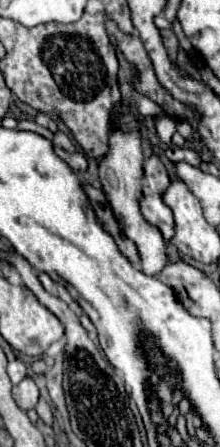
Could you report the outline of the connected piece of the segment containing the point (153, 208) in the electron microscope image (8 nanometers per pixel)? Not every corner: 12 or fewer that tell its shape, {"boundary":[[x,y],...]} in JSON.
{"boundary":[[143,195],[145,221],[173,237],[173,213],[157,195]]}

